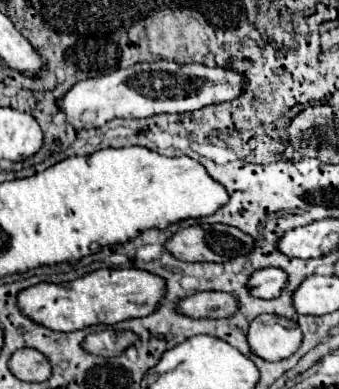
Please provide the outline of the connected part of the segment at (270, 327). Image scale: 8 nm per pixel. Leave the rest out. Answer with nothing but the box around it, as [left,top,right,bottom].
[248,314,302,362]

